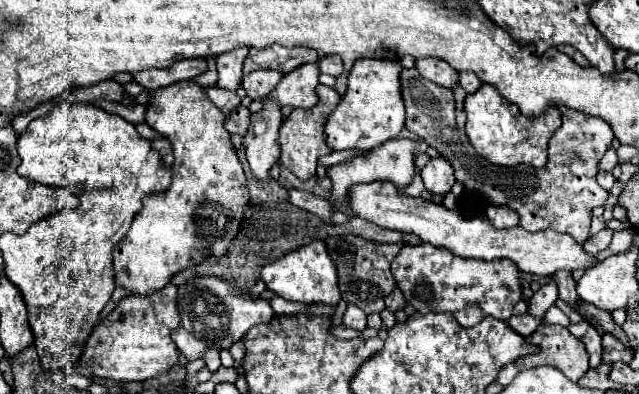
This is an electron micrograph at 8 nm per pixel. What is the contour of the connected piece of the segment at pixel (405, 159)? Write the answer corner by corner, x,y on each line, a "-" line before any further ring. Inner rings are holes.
395,138
395,140
387,140
385,144
369,150
363,156
355,156
353,160
347,160
343,164
337,166
329,166
327,168
327,176
331,180
331,202
333,210
337,210
339,206
349,206
349,190
355,184
363,184
363,182
393,182
397,188
405,188
407,184
411,184
413,176
417,174
415,168
415,140
407,140
407,138

